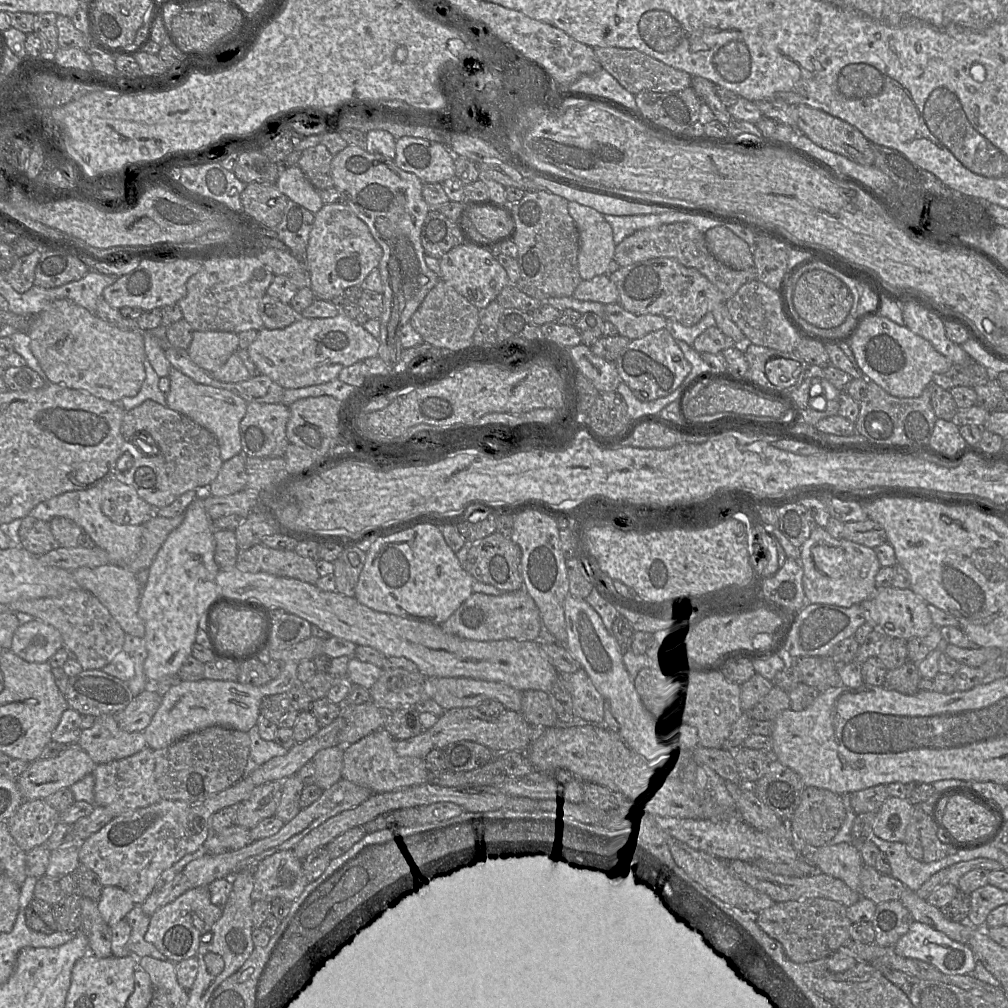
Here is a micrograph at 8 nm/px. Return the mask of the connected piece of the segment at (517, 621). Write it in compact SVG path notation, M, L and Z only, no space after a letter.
M525 590L503 593L500 596L473 592L440 626L446 633L475 641L537 641L542 620L534 599Z

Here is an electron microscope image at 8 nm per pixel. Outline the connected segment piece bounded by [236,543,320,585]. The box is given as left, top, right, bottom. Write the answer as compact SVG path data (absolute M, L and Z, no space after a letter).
M261 543L246 550L239 550L236 567L244 572L263 572L313 585L320 578L316 561L312 558L302 557L295 551L271 549Z

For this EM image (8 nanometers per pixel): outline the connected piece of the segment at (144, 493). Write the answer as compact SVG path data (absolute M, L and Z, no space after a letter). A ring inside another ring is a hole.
M146 400L125 413L121 433L127 444L140 434L145 439L136 444L131 442L142 456L137 460L131 458L128 466L122 462L123 466L115 469L115 479L132 486L153 508L166 507L187 491L209 486L217 477L223 463L217 439L210 431L187 416L153 400ZM148 440L155 446L147 444ZM143 453L149 456L144 456Z

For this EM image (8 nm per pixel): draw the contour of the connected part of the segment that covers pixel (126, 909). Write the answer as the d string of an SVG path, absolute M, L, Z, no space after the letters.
M104 886L97 906L108 926L113 927L126 918L135 902L125 890L117 886Z

